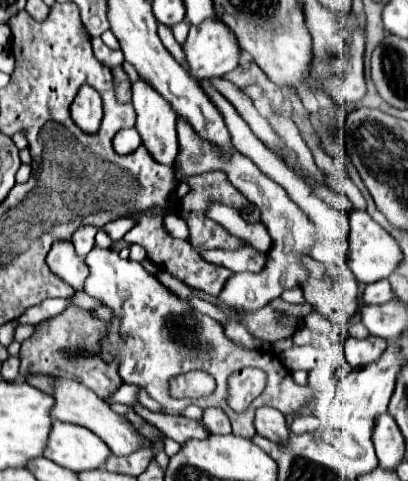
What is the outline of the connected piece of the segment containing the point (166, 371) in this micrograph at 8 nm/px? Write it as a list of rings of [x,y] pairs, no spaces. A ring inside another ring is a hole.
[[[95,246],[87,256],[89,276],[85,280],[83,290],[93,298],[99,298],[105,306],[113,308],[115,318],[111,320],[109,336],[103,338],[101,358],[105,362],[111,362],[119,358],[119,374],[125,384],[137,384],[147,394],[157,400],[163,406],[165,414],[179,416],[189,404],[197,404],[201,408],[209,406],[221,406],[231,424],[233,434],[253,438],[253,414],[259,406],[271,406],[281,410],[283,414],[295,414],[305,402],[309,400],[311,392],[309,388],[297,386],[291,378],[291,372],[281,364],[281,360],[271,352],[251,352],[241,350],[229,338],[223,334],[223,326],[217,324],[217,340],[215,340],[215,322],[213,318],[199,314],[189,308],[187,302],[177,298],[173,292],[169,292],[155,276],[151,276],[139,262],[131,259],[123,259],[111,248],[99,248]],[[241,368],[261,368],[267,372],[267,378],[271,378],[263,390],[261,396],[253,400],[253,404],[245,412],[235,412],[227,406],[227,380],[233,372]],[[189,370],[205,370],[209,372],[217,388],[205,398],[197,400],[175,400],[169,396],[169,378],[189,372]]]

